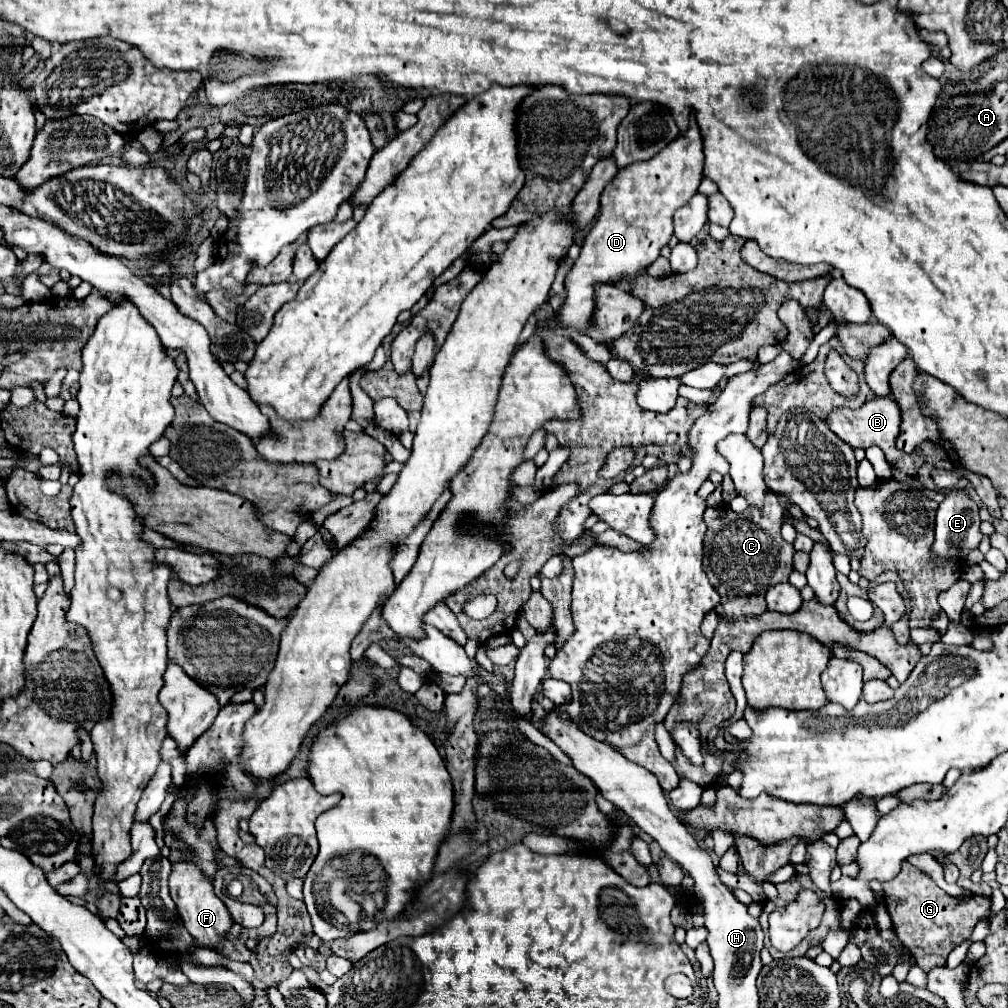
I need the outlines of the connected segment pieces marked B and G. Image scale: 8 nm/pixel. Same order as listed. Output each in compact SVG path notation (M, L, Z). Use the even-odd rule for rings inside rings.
M877 397L873 401L867 401L863 407L859 409L849 409L849 407L839 407L839 409L833 409L827 417L827 425L829 429L839 437L843 439L847 445L851 447L871 447L871 445L879 445L885 453L885 459L889 461L889 465L913 479L919 479L919 483L923 487L933 487L929 475L921 475L921 467L927 463L931 467L949 467L947 461L949 461L949 453L945 451L945 447L941 445L935 445L933 441L925 441L921 443L913 453L903 453L897 449L895 441L897 441L897 435L899 435L899 427L901 427L901 409L897 407L897 403L893 403L893 397ZM929 451L933 451L933 457L929 455ZM915 459L923 459L923 463L915 463Z
M907 861L903 863L901 873L895 879L883 883L883 893L895 935L905 945L905 949L911 951L911 955L915 957L917 965L923 971L945 966L949 953L967 940L973 932L975 923L989 913L987 897L981 895L973 895L971 899L951 897L943 889L939 889L929 875L921 873Z

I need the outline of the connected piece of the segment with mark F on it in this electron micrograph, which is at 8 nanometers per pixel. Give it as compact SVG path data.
M189 863L173 865L171 877L169 877L169 891L179 909L183 927L193 935L197 945L211 949L217 943L225 941L225 935L229 933L229 929L233 925L233 917L227 909L227 905L213 893L213 885L205 879L205 875L197 867L193 867Z

